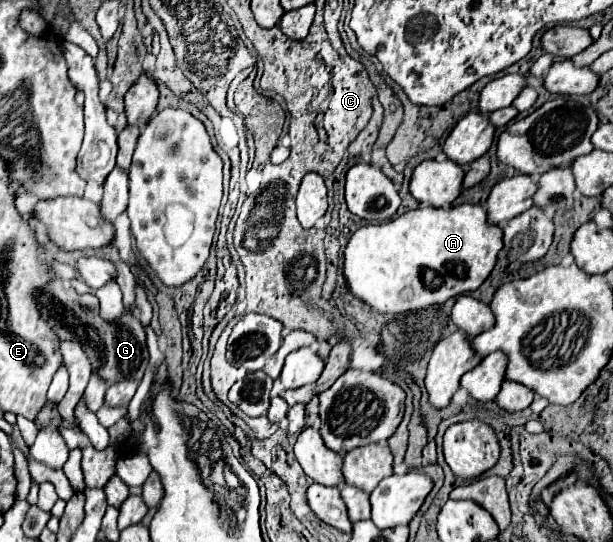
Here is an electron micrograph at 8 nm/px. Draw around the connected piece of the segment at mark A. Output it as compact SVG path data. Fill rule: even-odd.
M458 204L444 208L416 208L388 222L358 228L344 250L344 278L352 296L370 308L378 310L380 314L400 314L444 304L452 296L476 290L492 272L500 250L502 230L488 222L482 206Z

